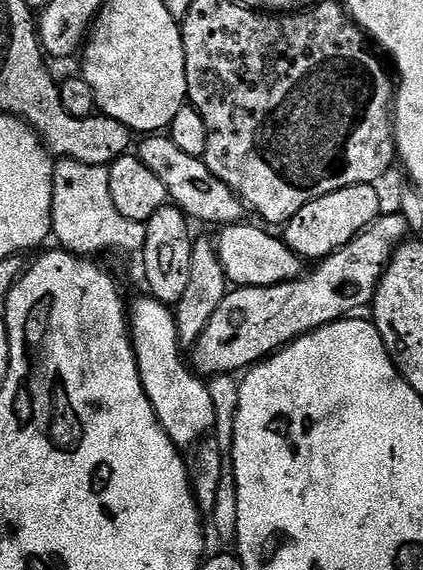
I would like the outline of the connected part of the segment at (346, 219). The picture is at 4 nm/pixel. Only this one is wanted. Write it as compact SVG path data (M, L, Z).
M357 184L329 192L301 208L282 227L281 237L298 258L322 260L335 254L345 244L349 244L367 226L372 226L380 217L379 194L374 185Z

